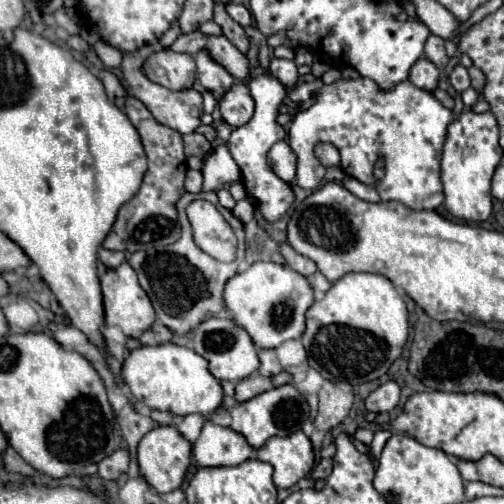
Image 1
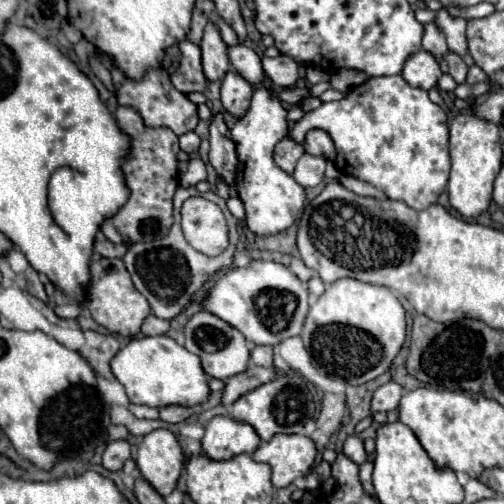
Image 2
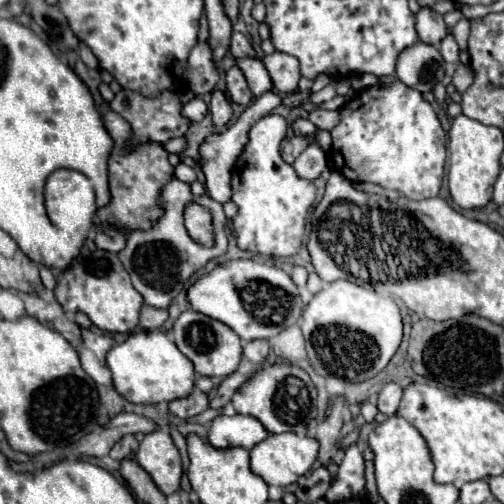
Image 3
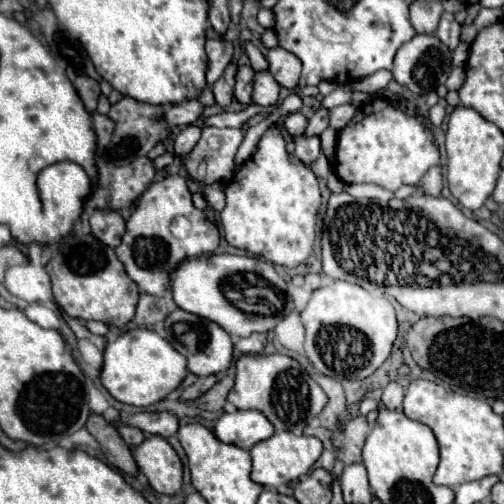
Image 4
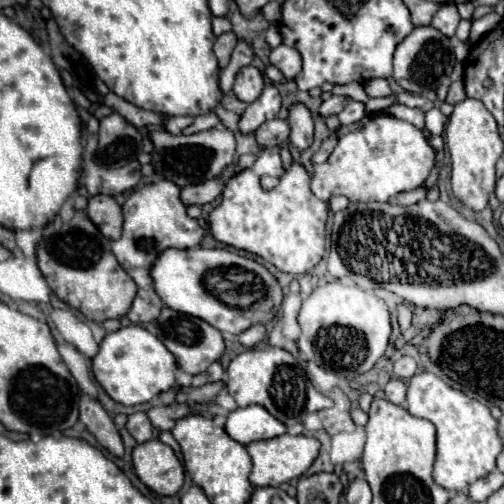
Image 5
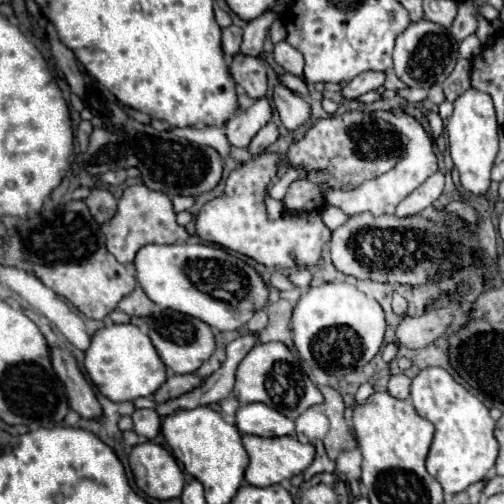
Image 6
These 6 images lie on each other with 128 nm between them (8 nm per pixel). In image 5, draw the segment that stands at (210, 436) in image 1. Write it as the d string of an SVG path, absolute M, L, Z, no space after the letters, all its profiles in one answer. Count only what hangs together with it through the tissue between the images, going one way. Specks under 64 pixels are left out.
M254 404L246 408L236 408L234 412L230 412L224 430L236 442L248 444L254 440L282 436L286 434L288 428L280 420L276 420L264 406Z

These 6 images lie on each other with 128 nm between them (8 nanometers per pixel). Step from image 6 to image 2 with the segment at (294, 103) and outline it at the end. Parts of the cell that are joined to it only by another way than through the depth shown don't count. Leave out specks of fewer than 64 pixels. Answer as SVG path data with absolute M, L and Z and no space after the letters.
M304 154L298 160L298 184L304 186L304 188L318 186L324 180L324 168L326 168L324 158Z

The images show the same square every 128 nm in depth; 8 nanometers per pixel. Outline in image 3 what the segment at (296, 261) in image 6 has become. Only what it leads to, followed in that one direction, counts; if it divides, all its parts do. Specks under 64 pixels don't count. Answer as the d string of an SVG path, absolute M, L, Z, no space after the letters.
M268 114L260 118L250 128L250 140L234 164L236 170L232 172L232 202L238 206L238 214L232 218L232 230L236 236L236 244L240 250L258 252L258 254L272 256L272 258L290 258L302 250L306 216L316 200L314 182L300 178L294 166L286 164L280 156L280 144L286 138L286 130L288 130L288 124L278 114Z

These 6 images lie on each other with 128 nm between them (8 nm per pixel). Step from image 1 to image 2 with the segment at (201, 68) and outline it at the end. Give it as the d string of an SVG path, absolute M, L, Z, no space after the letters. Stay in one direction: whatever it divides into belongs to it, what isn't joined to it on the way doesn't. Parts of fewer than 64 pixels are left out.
M214 22L206 24L202 38L202 66L208 80L220 80L228 70L228 46L224 44L220 30Z

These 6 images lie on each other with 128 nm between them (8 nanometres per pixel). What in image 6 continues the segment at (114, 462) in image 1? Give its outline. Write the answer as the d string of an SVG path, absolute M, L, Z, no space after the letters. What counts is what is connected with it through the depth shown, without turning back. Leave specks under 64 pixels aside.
M144 408L144 410L134 410L132 414L132 420L134 420L134 432L140 436L140 438L154 438L158 432L160 432L160 414L156 412L156 408Z

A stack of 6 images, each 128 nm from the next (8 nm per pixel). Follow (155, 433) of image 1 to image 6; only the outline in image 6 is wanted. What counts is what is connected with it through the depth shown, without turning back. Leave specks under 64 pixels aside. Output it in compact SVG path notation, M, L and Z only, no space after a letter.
M154 442L136 444L130 452L136 486L150 498L172 500L182 494L184 474L166 448Z

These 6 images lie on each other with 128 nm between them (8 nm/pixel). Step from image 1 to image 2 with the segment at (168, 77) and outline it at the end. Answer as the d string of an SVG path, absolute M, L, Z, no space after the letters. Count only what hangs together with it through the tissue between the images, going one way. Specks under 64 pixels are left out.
M182 42L180 52L182 52L182 62L180 62L180 68L172 74L172 84L184 94L204 92L208 80L206 80L204 70L202 70L200 48L192 42Z

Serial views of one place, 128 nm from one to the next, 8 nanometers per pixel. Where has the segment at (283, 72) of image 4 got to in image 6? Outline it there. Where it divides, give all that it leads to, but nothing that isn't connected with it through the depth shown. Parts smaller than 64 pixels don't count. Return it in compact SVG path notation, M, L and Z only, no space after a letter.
M278 42L274 46L274 60L290 74L294 76L302 76L302 68L304 68L304 56L292 48L288 42Z

